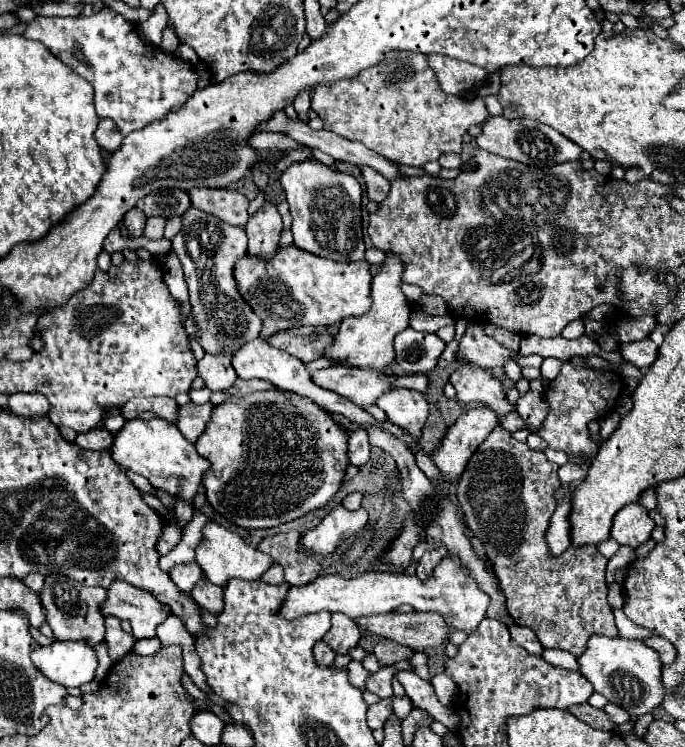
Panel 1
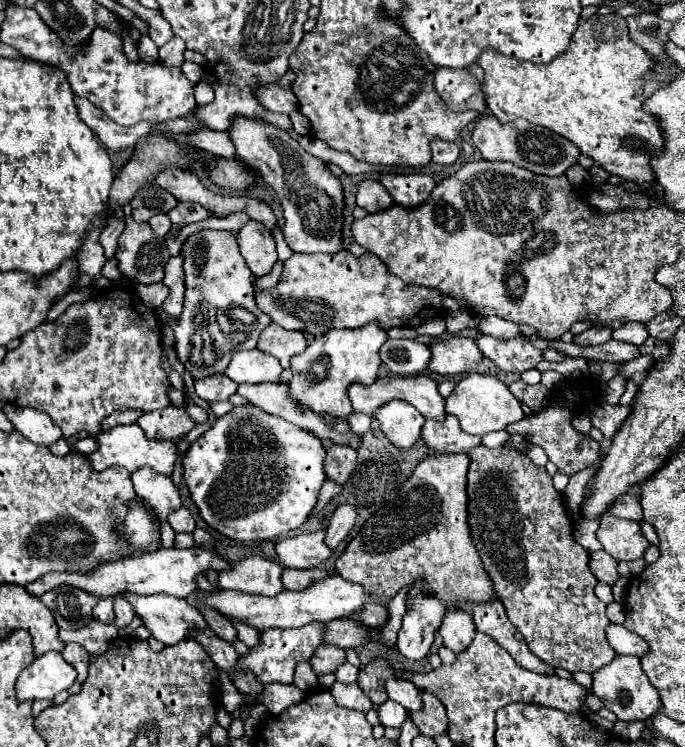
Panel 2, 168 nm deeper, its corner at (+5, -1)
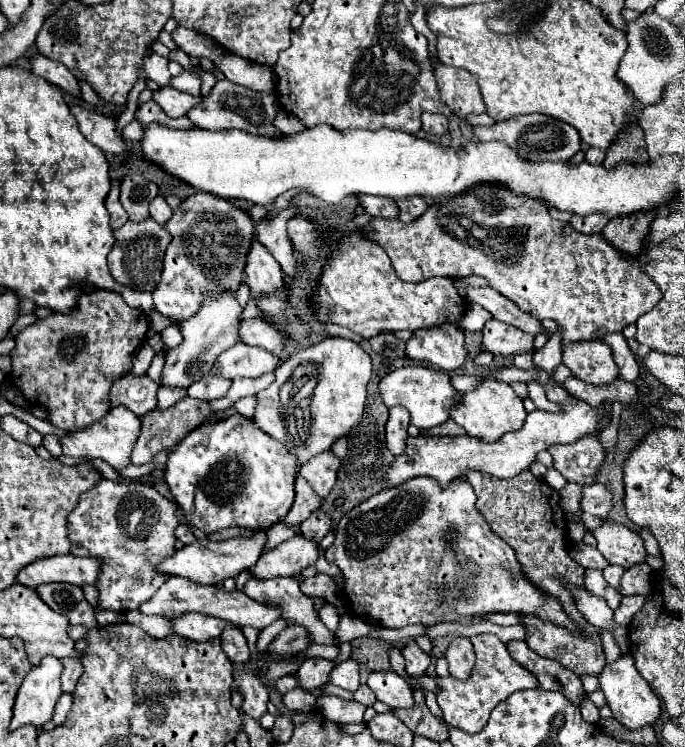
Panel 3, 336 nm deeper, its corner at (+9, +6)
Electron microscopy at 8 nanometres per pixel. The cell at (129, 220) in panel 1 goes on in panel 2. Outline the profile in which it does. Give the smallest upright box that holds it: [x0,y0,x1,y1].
[115,218,171,284]

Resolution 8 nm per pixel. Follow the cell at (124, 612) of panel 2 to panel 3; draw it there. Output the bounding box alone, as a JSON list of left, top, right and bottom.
[69,479,179,613]

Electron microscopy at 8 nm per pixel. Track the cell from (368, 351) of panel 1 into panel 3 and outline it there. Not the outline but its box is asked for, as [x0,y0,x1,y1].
[255,337,371,465]

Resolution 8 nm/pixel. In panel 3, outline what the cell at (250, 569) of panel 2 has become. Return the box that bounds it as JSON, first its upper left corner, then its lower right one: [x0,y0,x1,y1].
[243,577,337,645]

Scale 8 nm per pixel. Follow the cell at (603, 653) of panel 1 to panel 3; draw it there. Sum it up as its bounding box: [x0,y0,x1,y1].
[599,655,661,729]

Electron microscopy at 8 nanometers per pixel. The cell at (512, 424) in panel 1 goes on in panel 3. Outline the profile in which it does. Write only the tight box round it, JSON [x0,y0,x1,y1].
[547,437,603,485]

